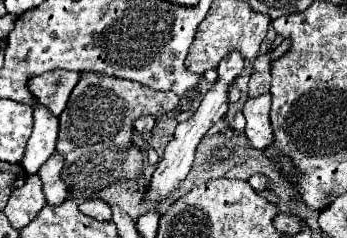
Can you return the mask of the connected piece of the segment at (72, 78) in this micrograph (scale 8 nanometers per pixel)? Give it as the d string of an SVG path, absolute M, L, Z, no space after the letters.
M50 71L28 81L30 91L38 97L38 103L48 107L56 117L66 108L66 101L80 81L80 75L74 71Z

